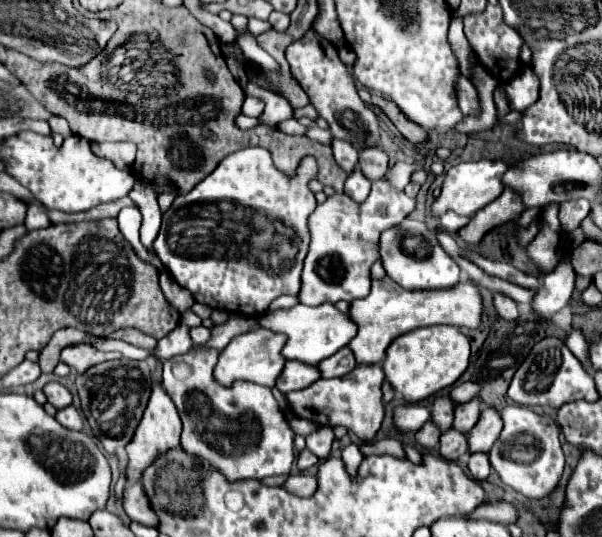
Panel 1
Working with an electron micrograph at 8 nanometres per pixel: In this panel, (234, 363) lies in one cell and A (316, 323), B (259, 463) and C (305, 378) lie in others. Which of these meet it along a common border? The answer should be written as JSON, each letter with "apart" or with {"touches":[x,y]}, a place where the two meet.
{"A":{"touches":[277,333]},"B":{"touches":[236,381]},"C":{"touches":[280,373]}}

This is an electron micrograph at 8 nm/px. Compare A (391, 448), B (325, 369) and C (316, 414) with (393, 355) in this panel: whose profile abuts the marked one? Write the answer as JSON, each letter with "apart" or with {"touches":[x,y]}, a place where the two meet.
{"A":"apart","B":"apart","C":{"touches":[383,370]}}

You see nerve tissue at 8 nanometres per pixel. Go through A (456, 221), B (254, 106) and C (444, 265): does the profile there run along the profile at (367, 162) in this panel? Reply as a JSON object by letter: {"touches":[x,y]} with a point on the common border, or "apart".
{"A":"apart","B":"apart","C":"apart"}

